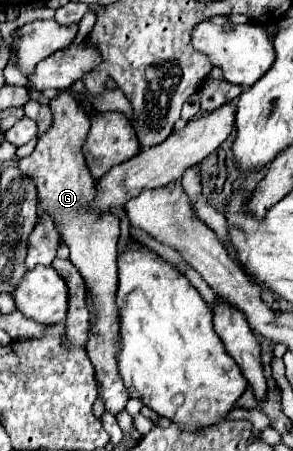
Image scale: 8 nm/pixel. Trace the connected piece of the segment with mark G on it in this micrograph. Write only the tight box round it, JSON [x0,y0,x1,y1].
[19,90,129,414]

